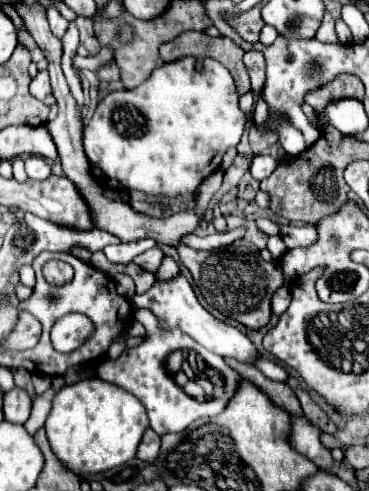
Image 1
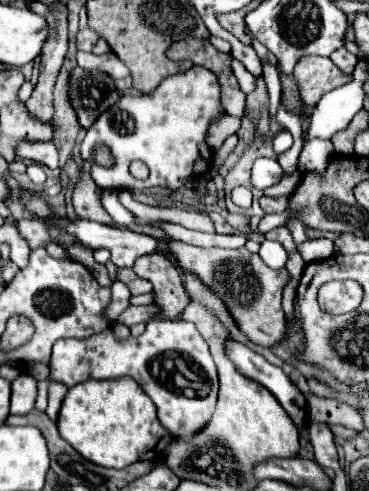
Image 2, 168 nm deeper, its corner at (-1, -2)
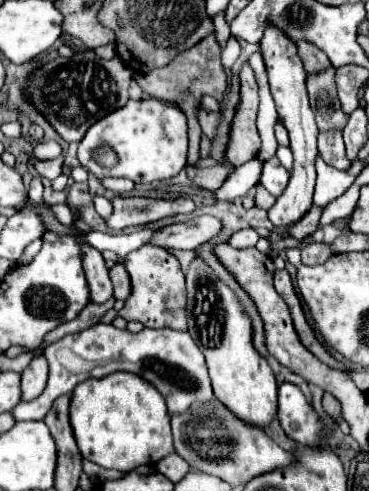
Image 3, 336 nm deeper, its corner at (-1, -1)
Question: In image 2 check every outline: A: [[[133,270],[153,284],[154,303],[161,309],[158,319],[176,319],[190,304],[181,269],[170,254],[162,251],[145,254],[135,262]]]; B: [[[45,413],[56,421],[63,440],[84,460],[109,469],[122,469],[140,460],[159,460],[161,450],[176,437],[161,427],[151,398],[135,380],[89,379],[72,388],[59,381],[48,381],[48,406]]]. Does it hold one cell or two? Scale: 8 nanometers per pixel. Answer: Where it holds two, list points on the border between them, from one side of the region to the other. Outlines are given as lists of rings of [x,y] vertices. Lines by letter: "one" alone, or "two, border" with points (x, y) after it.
A: one
B: two, border (68, 388), (60, 404), (56, 421)

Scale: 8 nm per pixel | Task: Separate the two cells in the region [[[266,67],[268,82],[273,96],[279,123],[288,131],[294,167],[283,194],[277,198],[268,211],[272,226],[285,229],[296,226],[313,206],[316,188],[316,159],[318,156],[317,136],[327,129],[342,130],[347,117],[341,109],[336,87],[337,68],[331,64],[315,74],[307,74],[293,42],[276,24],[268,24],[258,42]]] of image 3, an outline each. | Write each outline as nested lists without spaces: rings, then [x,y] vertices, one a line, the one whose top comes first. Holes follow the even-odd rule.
[[[268,24],[258,42],[266,67],[268,82],[273,96],[279,123],[288,131],[290,148],[294,158],[294,167],[283,194],[277,198],[268,211],[272,226],[285,229],[296,226],[313,206],[313,194],[316,188],[316,159],[318,156],[317,136],[320,133],[311,110],[306,86],[306,73],[298,54],[296,42],[293,42],[276,24]]]
[[[331,64],[318,73],[308,74],[306,86],[311,110],[320,131],[327,129],[342,130],[347,117],[341,109],[336,87],[337,68]]]

